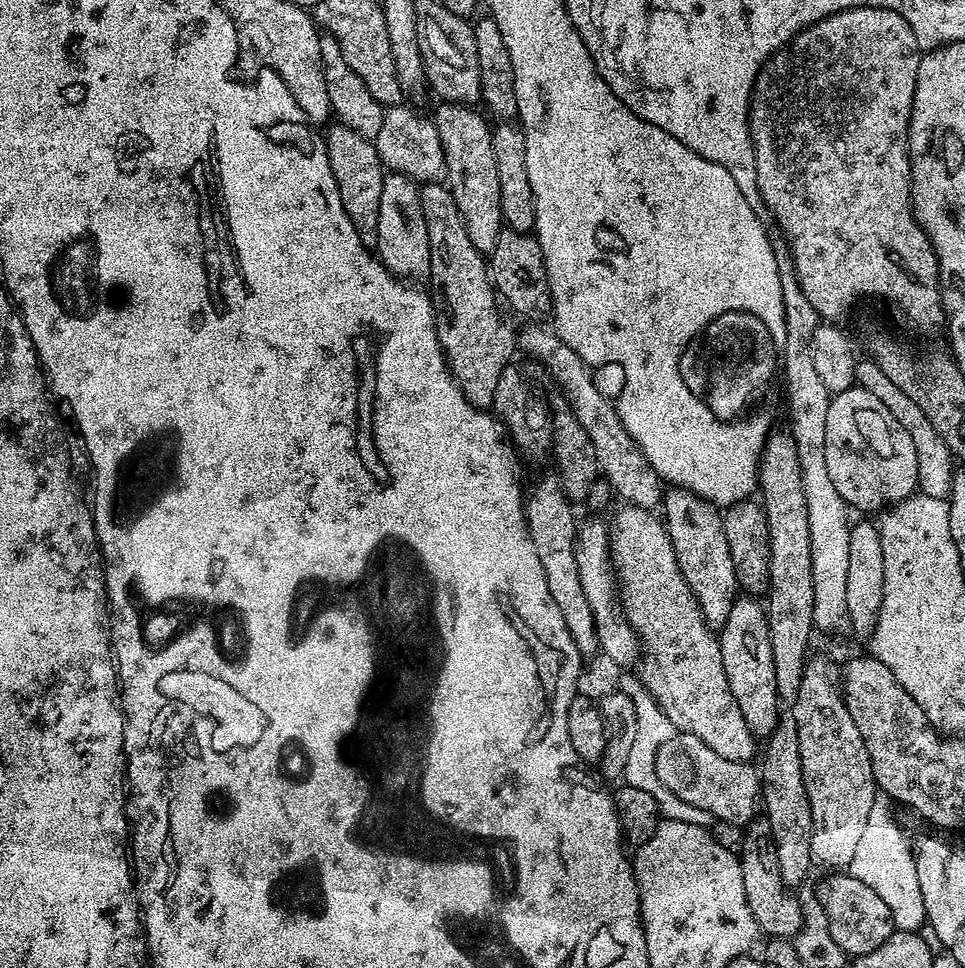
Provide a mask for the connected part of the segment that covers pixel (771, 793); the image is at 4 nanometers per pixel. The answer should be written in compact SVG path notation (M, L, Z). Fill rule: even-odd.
M781 711L780 720L774 726L774 730L766 737L765 746L762 748L762 756L764 752L764 765L759 765L758 775L760 778L760 795L762 797L762 808L766 813L766 819L770 822L770 830L772 831L772 837L774 838L774 846L776 847L776 853L778 854L778 868L782 870L782 882L788 888L796 890L801 887L800 883L808 876L808 871L811 870L812 864L814 865L814 857L812 854L812 815L810 814L810 798L806 794L806 782L802 782L802 754L798 754L798 726L794 722L791 711Z

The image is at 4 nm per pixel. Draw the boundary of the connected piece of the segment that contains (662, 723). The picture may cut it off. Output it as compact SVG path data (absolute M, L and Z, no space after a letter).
M633 682L632 685L627 685L626 691L634 702L634 743L630 746L630 754L626 758L623 783L634 786L638 790L646 790L646 794L653 796L654 802L658 802L663 819L690 822L697 824L700 828L708 828L713 823L709 812L698 810L698 806L690 806L690 802L682 802L682 798L678 798L678 794L666 790L666 786L662 786L662 782L658 782L658 770L656 769L658 750L666 742L670 742L672 736L677 735L676 728L670 722L670 718L666 718L666 714L658 706L658 702L654 702L654 698L639 683Z

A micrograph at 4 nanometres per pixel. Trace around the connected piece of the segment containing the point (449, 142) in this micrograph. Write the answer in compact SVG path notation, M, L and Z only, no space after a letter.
M437 103L434 119L438 138L442 138L442 148L446 154L446 183L452 192L454 202L462 214L462 222L466 222L466 234L470 234L470 242L480 252L491 254L494 242L498 242L498 234L502 230L502 206L498 198L498 162L494 162L494 146L492 145L492 128L484 121L483 111L475 112L475 107L466 104Z

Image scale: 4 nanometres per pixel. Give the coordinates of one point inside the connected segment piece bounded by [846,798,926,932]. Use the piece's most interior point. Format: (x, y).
(885, 860)

